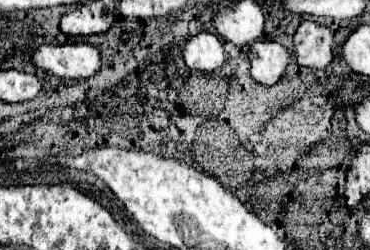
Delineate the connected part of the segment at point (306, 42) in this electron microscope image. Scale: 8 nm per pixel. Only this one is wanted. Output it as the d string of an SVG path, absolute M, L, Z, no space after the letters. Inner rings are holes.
M303 21L293 35L295 61L301 67L325 69L333 61L333 33L313 21Z

